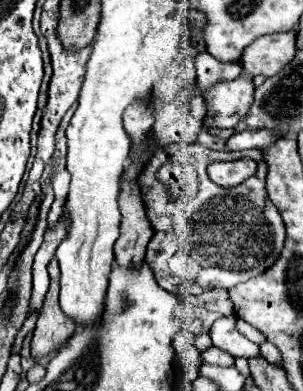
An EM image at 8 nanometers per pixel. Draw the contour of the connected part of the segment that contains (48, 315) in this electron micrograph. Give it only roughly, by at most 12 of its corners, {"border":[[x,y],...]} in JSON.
{"border":[[58,261],[32,337],[34,359],[60,349],[76,331],[58,305]]}

